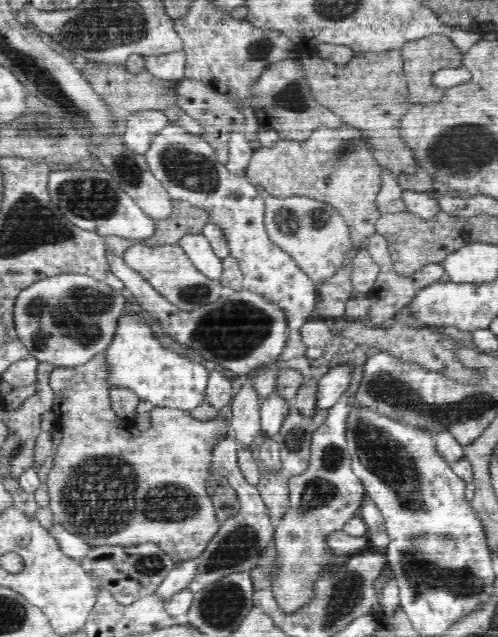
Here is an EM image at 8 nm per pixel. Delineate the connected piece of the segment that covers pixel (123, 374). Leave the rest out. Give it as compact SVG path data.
M126 313L119 319L119 328L116 331L115 338L108 345L105 355L105 386L109 389L114 386L121 386L122 388L129 388L133 390L141 400L147 400L155 407L166 407L173 409L180 409L188 411L196 408L204 402L206 394L206 386L209 378L209 372L202 366L192 362L190 358L180 356L170 352L168 348L164 348L160 344L160 340L154 336L152 326L140 316L140 314Z

